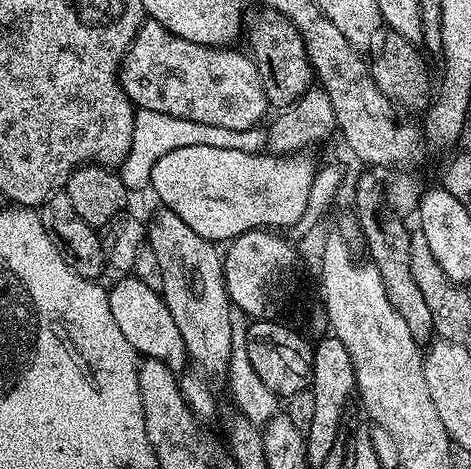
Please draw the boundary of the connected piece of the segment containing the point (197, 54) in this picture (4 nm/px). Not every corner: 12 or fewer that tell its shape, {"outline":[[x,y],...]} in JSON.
{"outline":[[146,19],[121,62],[138,109],[227,130],[271,105],[253,57]]}

